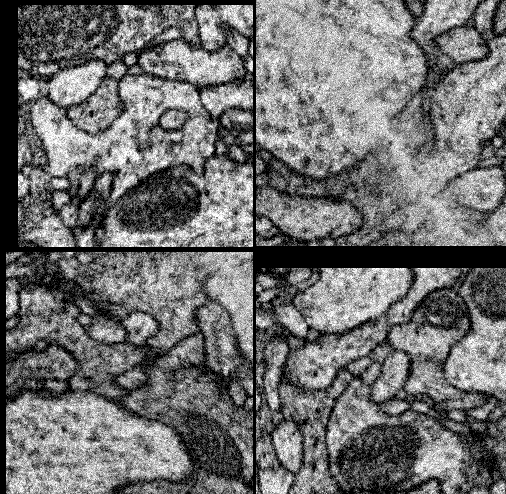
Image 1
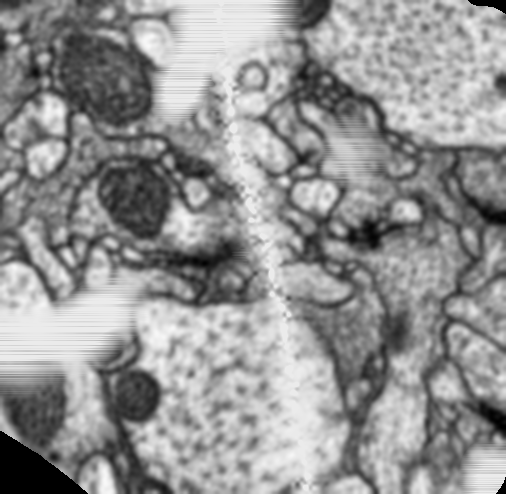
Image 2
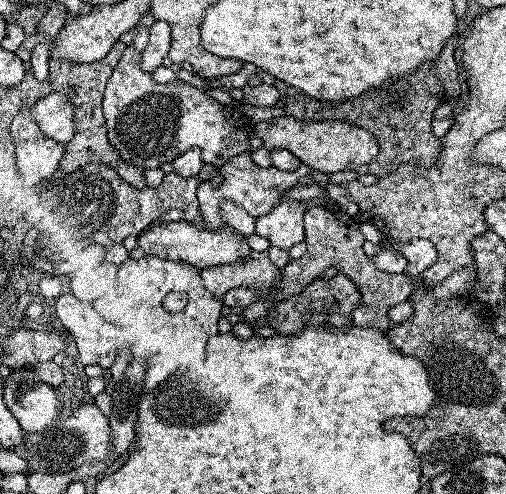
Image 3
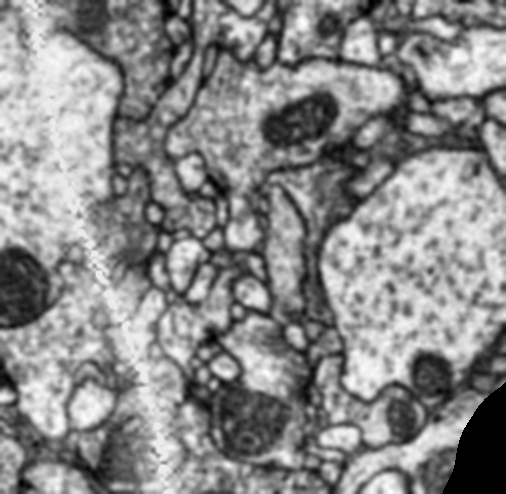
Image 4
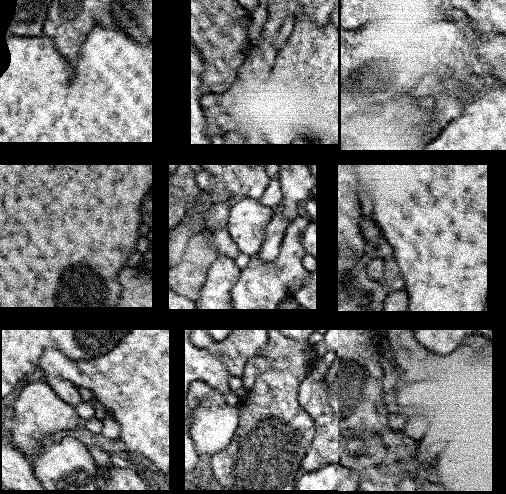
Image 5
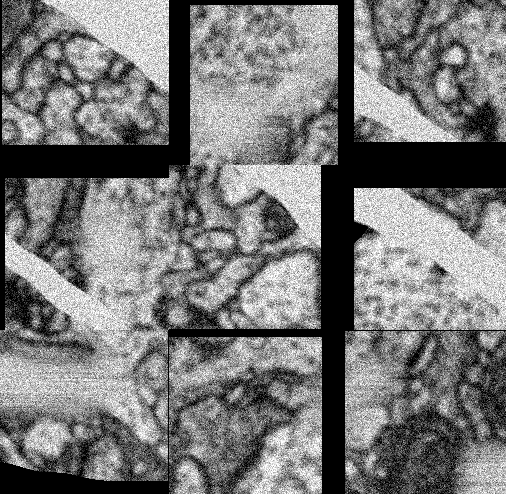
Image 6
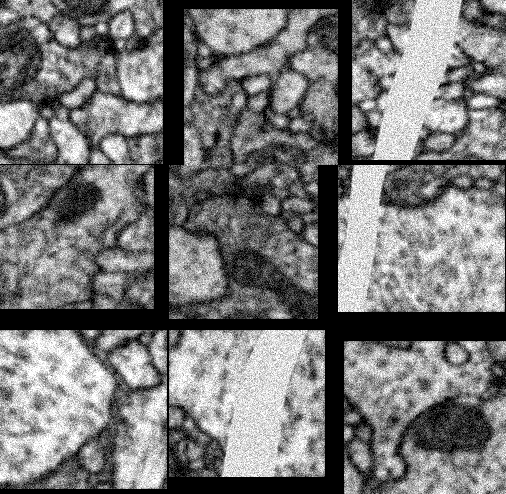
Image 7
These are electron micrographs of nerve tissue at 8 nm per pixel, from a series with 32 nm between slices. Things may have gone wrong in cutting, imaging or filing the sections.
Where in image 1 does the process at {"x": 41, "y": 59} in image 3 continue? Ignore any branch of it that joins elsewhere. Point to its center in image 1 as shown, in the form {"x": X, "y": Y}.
{"x": 275, "y": 359}

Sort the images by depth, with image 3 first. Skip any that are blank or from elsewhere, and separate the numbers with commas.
3, 1, 6, 2, 7, 5, 4

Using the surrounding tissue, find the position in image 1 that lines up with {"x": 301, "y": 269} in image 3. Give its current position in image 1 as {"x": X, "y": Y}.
{"x": 14, "y": 338}

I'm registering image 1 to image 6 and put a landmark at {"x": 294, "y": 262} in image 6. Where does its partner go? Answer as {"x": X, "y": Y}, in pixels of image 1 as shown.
{"x": 395, "y": 287}

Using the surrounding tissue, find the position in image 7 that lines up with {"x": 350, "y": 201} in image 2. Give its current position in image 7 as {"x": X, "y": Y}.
{"x": 476, "y": 125}

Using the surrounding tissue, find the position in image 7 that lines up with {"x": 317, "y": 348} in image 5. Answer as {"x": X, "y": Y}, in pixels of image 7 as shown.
{"x": 110, "y": 42}

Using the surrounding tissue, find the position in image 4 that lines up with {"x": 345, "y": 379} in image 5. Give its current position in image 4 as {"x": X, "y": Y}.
{"x": 264, "y": 416}

